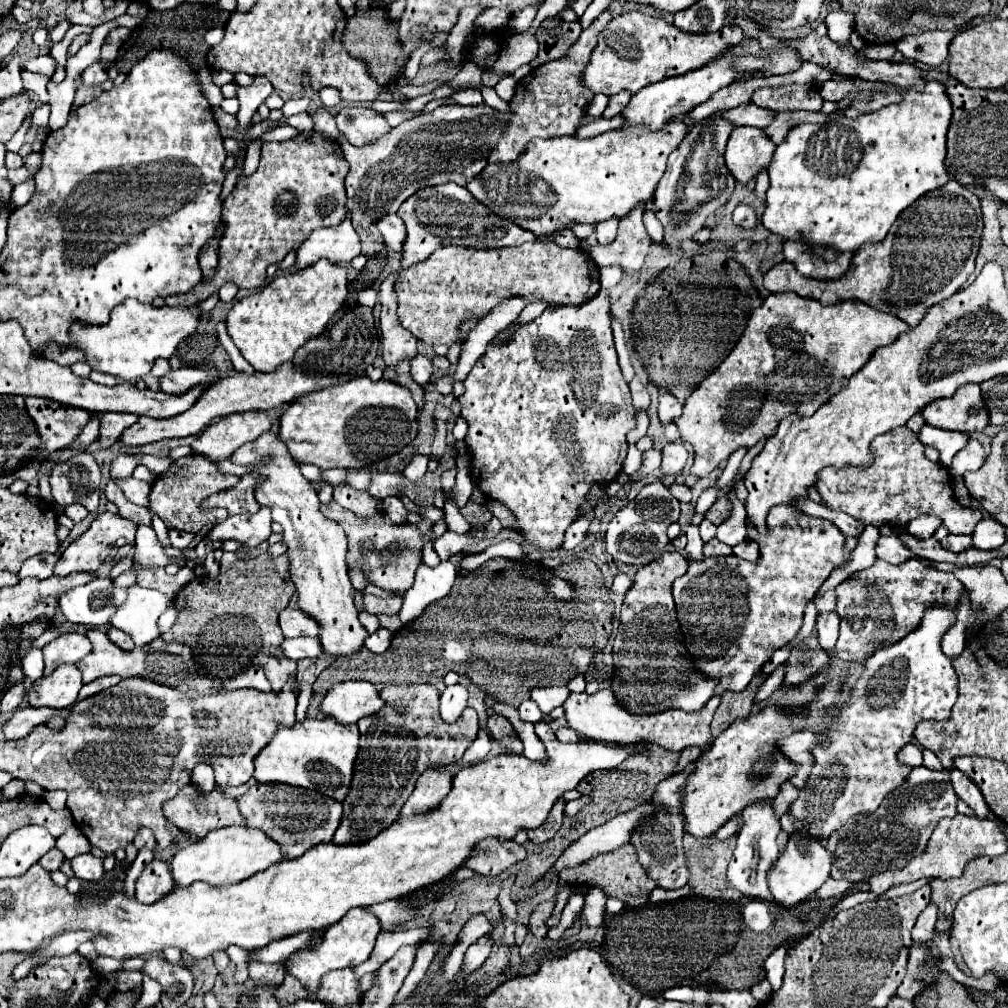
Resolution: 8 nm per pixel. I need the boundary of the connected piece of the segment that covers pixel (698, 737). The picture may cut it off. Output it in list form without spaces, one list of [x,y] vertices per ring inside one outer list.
[[[611,688],[607,690],[599,690],[597,694],[589,696],[589,694],[571,694],[569,700],[563,704],[565,708],[565,716],[569,726],[595,740],[595,742],[621,742],[621,744],[657,744],[665,750],[683,750],[687,746],[699,746],[699,748],[707,748],[709,740],[711,740],[711,718],[717,710],[721,702],[721,696],[713,696],[701,710],[697,712],[685,712],[685,710],[665,710],[665,712],[657,712],[657,714],[633,714],[629,710],[625,710],[617,696],[613,694]]]

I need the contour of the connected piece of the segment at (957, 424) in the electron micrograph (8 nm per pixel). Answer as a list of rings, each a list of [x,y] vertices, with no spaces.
[[[965,384],[957,388],[953,398],[931,402],[921,412],[927,424],[943,430],[959,432],[983,432],[989,426],[989,410],[985,406],[979,384]]]

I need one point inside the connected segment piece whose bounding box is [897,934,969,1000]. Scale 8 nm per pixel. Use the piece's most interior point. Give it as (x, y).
(926, 961)

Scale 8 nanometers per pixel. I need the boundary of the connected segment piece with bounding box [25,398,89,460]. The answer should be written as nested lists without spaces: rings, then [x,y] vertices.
[[[25,398],[25,404],[29,416],[37,424],[37,432],[45,438],[45,446],[33,454],[35,460],[41,460],[45,454],[71,444],[89,422],[89,412],[63,406],[61,402],[53,402],[49,398]]]

